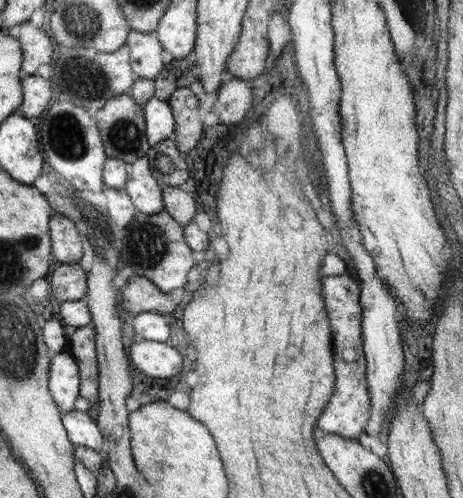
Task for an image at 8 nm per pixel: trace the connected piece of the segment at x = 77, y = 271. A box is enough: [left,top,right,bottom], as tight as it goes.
[49,263,88,303]

